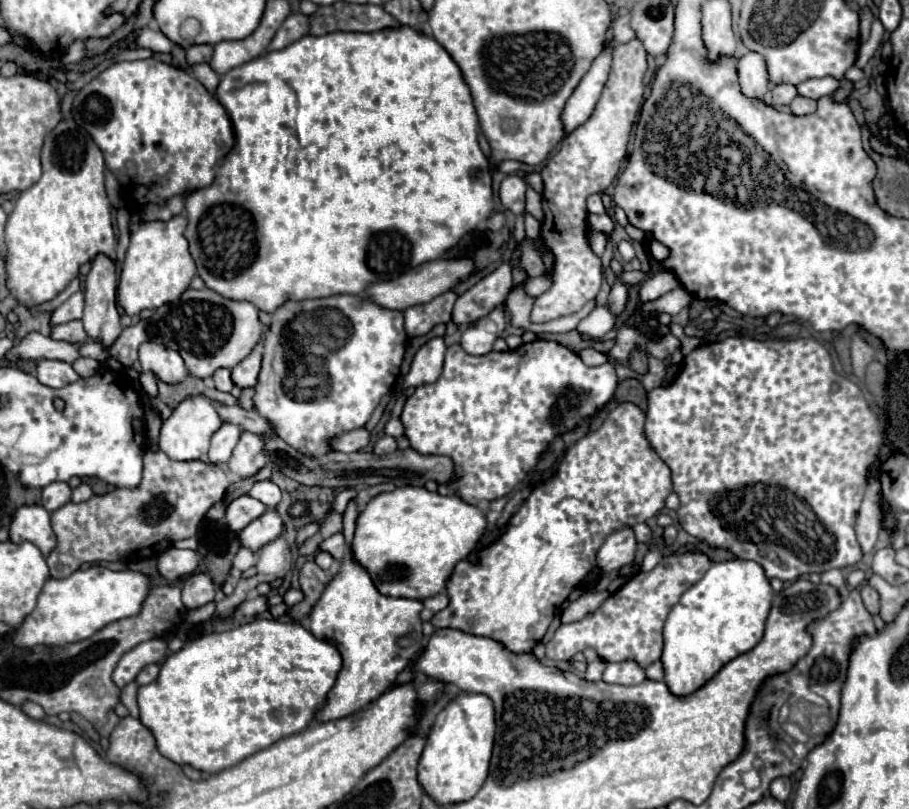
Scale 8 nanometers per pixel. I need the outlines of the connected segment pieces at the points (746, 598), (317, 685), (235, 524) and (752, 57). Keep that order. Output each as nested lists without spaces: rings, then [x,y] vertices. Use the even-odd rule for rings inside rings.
[[[754,561],[714,563],[672,607],[664,623],[664,681],[672,695],[692,695],[726,663],[750,651],[764,635],[764,623],[772,605],[772,589],[764,569]]]
[[[254,619],[254,621],[238,625],[238,627],[230,627],[230,629],[222,629],[222,631],[210,633],[210,635],[196,637],[196,639],[188,641],[180,651],[168,655],[166,661],[160,663],[160,675],[152,683],[142,685],[138,689],[140,723],[144,723],[144,727],[148,727],[152,731],[152,735],[156,739],[156,747],[166,759],[172,759],[178,765],[192,765],[198,771],[218,773],[218,771],[224,771],[228,767],[234,767],[236,763],[240,763],[242,759],[254,755],[256,751],[270,747],[272,743],[280,741],[282,737],[288,737],[288,735],[294,735],[294,733],[306,729],[312,723],[312,719],[314,719],[314,711],[324,703],[326,693],[332,689],[340,667],[342,667],[342,659],[340,659],[338,649],[334,645],[330,645],[328,641],[316,639],[300,623],[294,623],[294,621],[286,621],[284,623],[284,621],[276,621],[276,619],[270,619],[270,621]]]
[[[242,495],[226,507],[226,523],[232,531],[242,531],[250,521],[260,517],[264,511],[266,511],[264,503],[252,499],[250,495]]]
[[[748,51],[744,57],[738,59],[738,75],[740,75],[740,87],[746,97],[762,99],[768,91],[768,67],[764,63],[764,57],[756,51]]]

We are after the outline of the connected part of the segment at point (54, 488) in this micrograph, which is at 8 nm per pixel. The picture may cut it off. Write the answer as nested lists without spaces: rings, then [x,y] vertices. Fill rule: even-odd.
[[[50,483],[42,489],[42,505],[46,511],[56,511],[66,505],[72,497],[72,489],[68,483]]]

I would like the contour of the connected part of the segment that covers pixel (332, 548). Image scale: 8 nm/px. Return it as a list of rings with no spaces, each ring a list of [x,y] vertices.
[[[336,533],[336,535],[332,535],[330,539],[326,539],[326,541],[322,541],[320,543],[320,551],[326,551],[326,553],[330,553],[334,559],[344,559],[344,551],[346,551],[346,543],[344,543],[344,535],[342,533]]]

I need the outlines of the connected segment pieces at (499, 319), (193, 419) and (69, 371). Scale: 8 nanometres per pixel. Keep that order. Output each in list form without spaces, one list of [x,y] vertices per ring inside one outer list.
[[[498,307],[490,315],[486,315],[484,319],[472,323],[462,333],[460,345],[470,355],[486,355],[486,353],[492,351],[492,345],[502,335],[504,327],[506,327],[504,307]]]
[[[192,395],[180,401],[180,405],[172,411],[172,415],[162,423],[158,445],[170,459],[176,459],[176,461],[204,459],[210,447],[210,437],[220,425],[222,425],[222,419],[214,409],[212,401],[204,395]]]
[[[38,361],[38,373],[36,373],[38,381],[44,383],[46,387],[66,387],[68,383],[74,383],[78,377],[78,373],[72,369],[72,365],[64,363],[64,361]]]

